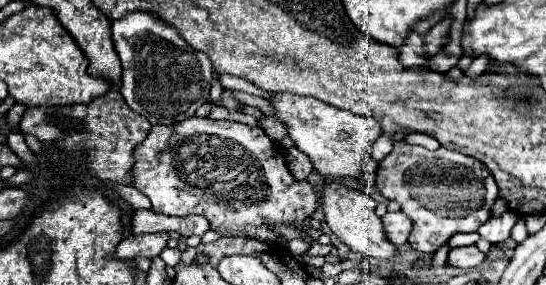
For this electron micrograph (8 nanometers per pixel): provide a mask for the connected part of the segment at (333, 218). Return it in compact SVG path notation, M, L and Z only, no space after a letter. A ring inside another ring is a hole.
M324 184L324 196L322 196L322 206L324 206L324 214L326 214L326 222L330 226L330 230L338 236L340 242L344 242L352 252L360 252L368 258L376 258L376 260L394 260L400 252L396 250L396 246L386 238L384 232L384 224L382 220L376 216L376 202L360 192L360 190L350 190L344 188L340 184Z

